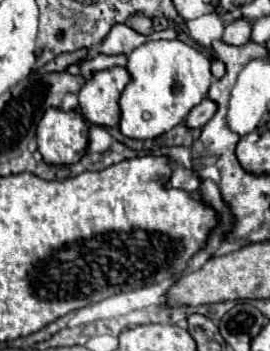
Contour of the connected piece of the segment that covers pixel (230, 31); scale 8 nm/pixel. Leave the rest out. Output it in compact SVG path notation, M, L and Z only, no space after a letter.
M238 19L234 23L228 23L224 27L222 41L228 43L228 45L244 45L250 39L250 29L252 29L252 23L246 23L244 19Z

